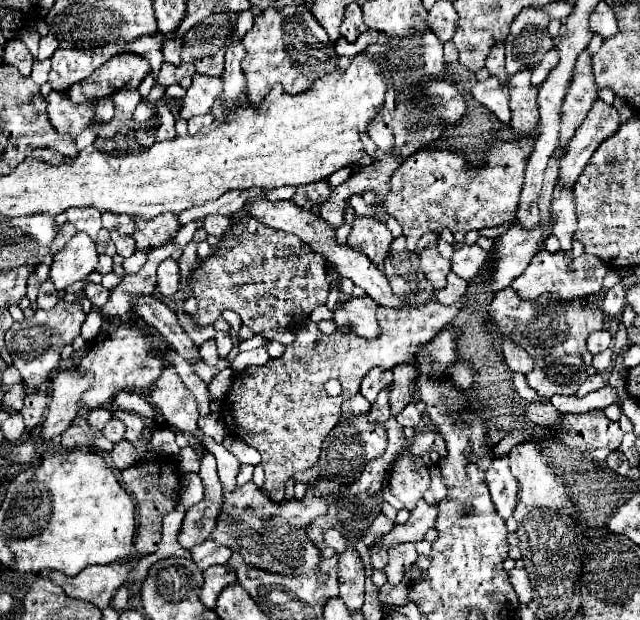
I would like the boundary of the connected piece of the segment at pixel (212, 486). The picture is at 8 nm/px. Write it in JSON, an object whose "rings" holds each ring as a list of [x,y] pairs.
{"rings":[[[209,452],[203,454],[199,474],[205,486],[205,498],[187,510],[181,526],[181,534],[179,534],[179,544],[187,550],[211,538],[215,530],[215,518],[219,516],[219,510],[223,504],[223,488],[217,476],[213,454]]]}

